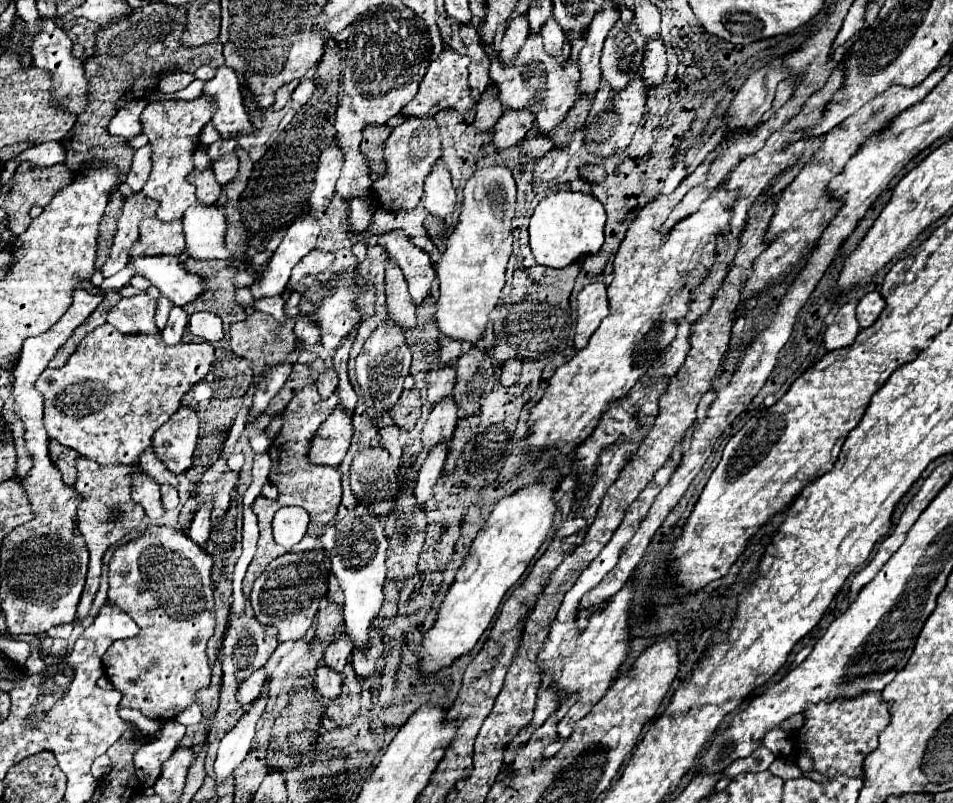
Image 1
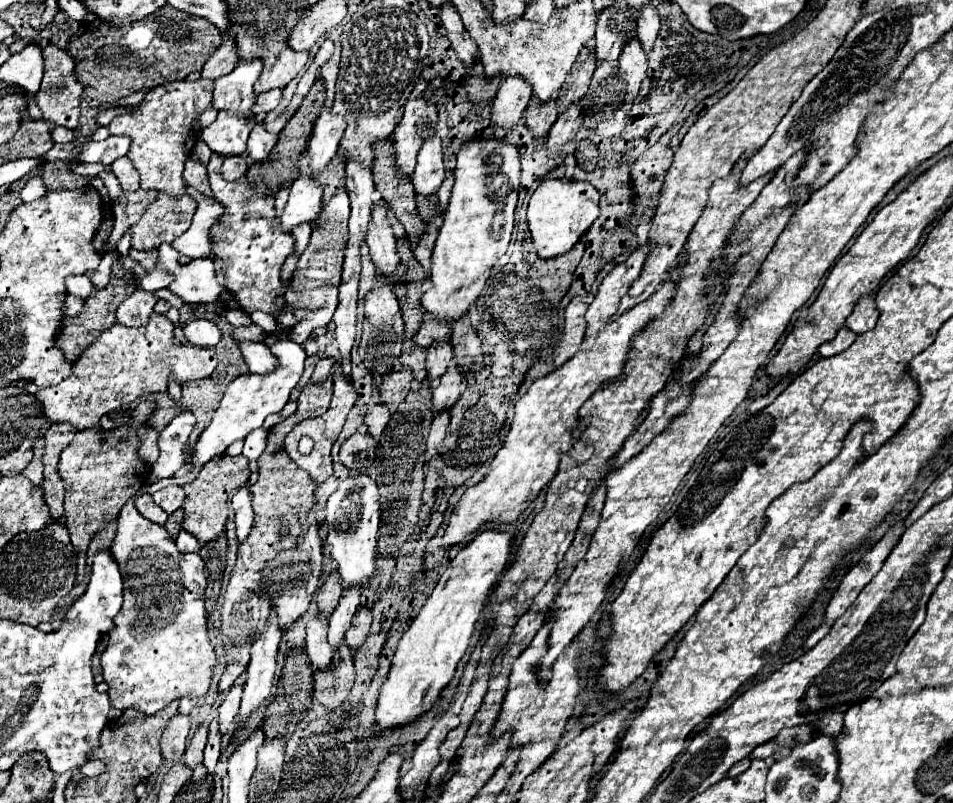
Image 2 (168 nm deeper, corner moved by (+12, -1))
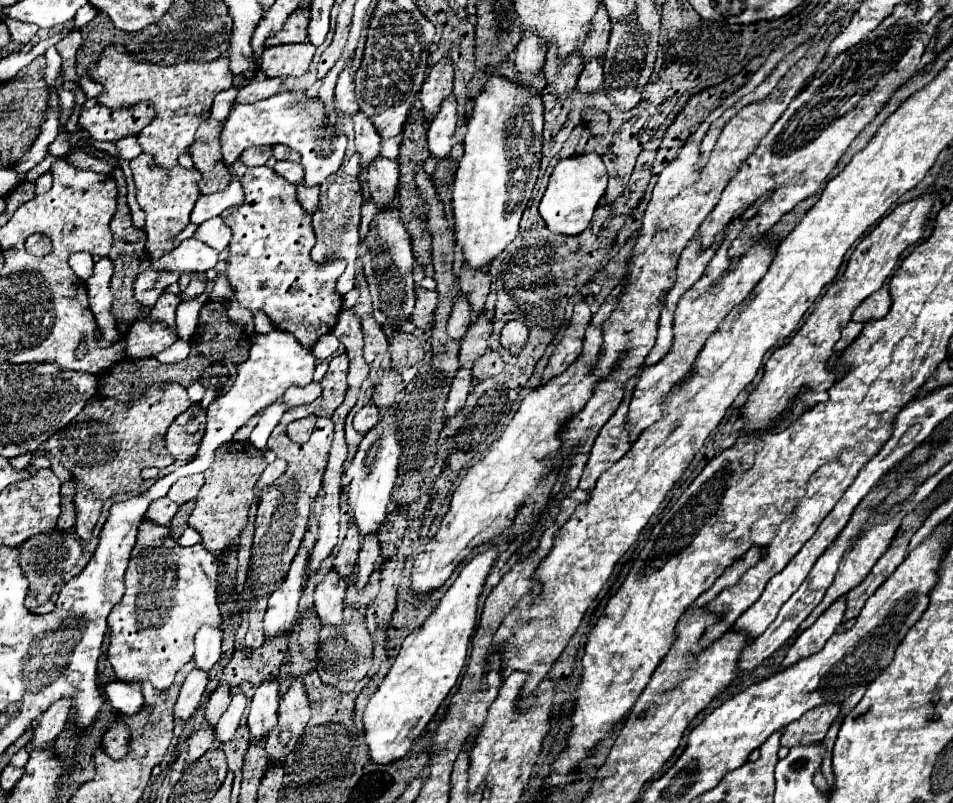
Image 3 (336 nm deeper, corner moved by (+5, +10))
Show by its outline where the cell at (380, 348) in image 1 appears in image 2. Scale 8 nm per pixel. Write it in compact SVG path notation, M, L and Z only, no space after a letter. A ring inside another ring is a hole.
M377 280L365 298L365 320L359 344L359 358L373 376L383 376L393 370L393 360L399 358L403 344L403 318L399 300L393 294L393 280Z

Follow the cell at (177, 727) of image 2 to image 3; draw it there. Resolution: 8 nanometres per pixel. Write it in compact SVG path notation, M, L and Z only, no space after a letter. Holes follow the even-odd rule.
M192 669L190 671L190 675L186 677L186 681L180 689L180 697L176 701L176 707L174 707L176 719L188 721L194 715L208 681L210 681L210 677L208 677L206 671L202 671L202 669Z

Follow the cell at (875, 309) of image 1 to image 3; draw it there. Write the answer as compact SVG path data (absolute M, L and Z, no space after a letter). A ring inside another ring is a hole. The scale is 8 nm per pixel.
M884 285L882 289L874 291L870 297L866 297L866 301L862 301L856 311L852 313L852 321L872 321L872 319L880 319L890 311L892 299L890 299L890 291Z

